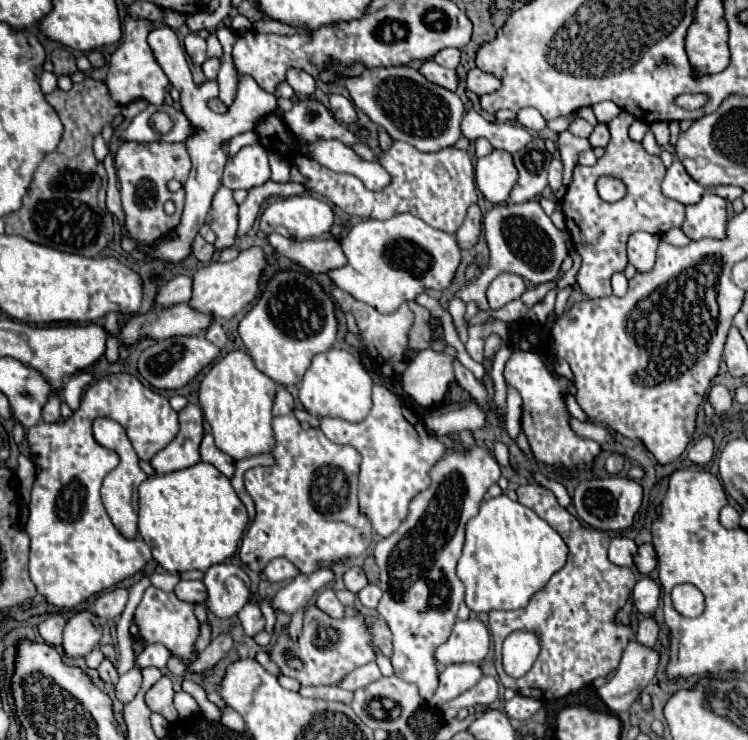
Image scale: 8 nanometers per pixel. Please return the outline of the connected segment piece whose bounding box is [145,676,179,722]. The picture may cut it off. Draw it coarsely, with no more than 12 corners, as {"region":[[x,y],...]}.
{"region":[[163,676],[145,696],[151,712],[175,722],[173,686]]}

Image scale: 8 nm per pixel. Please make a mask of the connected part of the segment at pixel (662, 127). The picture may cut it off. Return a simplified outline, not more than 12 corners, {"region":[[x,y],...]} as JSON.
{"region":[[653,122],[655,132],[659,146],[669,142],[669,124]]}

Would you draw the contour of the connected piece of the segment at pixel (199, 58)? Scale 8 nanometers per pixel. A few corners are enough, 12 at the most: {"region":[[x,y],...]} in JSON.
{"region":[[189,34],[185,52],[197,66],[207,58],[205,40]]}

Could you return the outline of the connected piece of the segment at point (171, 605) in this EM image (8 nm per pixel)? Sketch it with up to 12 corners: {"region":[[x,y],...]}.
{"region":[[149,586],[135,624],[149,644],[161,642],[195,660],[195,604]]}

